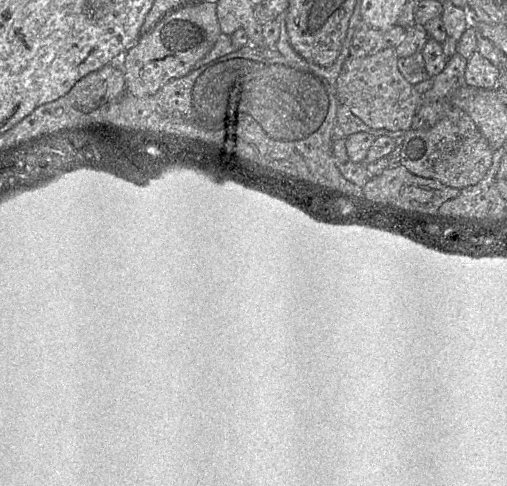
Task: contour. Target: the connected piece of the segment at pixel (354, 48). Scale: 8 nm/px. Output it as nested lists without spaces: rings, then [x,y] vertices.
[[[363,20],[352,37],[350,56],[354,58],[374,55],[386,48],[396,48],[404,39],[407,29],[394,25],[386,30],[375,29]]]

